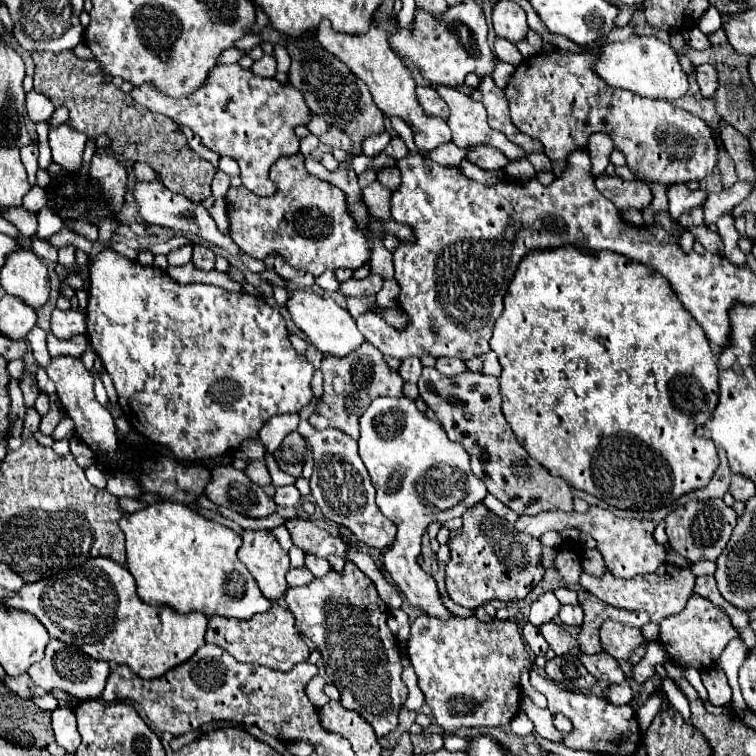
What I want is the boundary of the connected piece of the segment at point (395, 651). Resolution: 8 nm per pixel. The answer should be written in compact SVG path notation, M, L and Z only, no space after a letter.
M345 562L343 572L331 570L325 578L319 578L319 580L315 578L309 586L289 588L285 594L285 600L289 604L291 614L295 616L295 628L299 630L299 634L309 638L321 652L325 672L331 674L331 682L337 686L337 690L341 694L341 704L345 708L361 714L373 726L373 730L379 738L397 728L397 724L399 724L397 714L401 710L401 704L403 704L403 708L413 710L413 712L417 712L423 706L425 698L417 686L417 676L413 672L413 666L403 670L401 658L399 658L399 642L387 626L389 608L379 598L375 584L353 562Z

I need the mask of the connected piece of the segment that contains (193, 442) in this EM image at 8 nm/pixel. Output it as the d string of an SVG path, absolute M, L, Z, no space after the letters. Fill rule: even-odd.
M103 250L97 254L97 258L91 262L89 268L89 306L87 306L87 334L91 348L95 354L103 360L103 366L107 374L113 380L113 386L119 396L119 406L127 418L129 424L149 440L167 446L175 458L179 460L203 460L203 458L215 458L221 454L231 452L237 448L243 440L257 438L259 430L263 424L277 416L277 414L289 414L289 412L299 412L301 406L305 406L311 400L311 378L313 378L313 366L307 362L305 356L299 356L291 342L289 342L289 332L285 328L283 316L265 304L263 298L253 296L253 294L241 294L241 292L227 292L217 286L207 286L207 284L177 284L167 276L165 270L159 270L155 266L141 266L139 262L131 262L129 258L117 254L115 250Z

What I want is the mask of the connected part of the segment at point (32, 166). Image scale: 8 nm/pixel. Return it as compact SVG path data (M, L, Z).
M35 144L21 148L21 160L23 160L25 168L27 168L27 174L29 174L29 182L31 182L31 186L35 186L35 174L37 174L37 154L39 154L39 150L37 150L37 146L35 146Z

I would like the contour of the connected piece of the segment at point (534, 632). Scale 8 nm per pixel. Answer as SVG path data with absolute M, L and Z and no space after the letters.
M527 622L523 626L523 636L525 636L525 642L529 644L529 648L535 652L535 656L545 656L549 644L545 642L545 638L541 636L541 630L535 628L531 622Z

